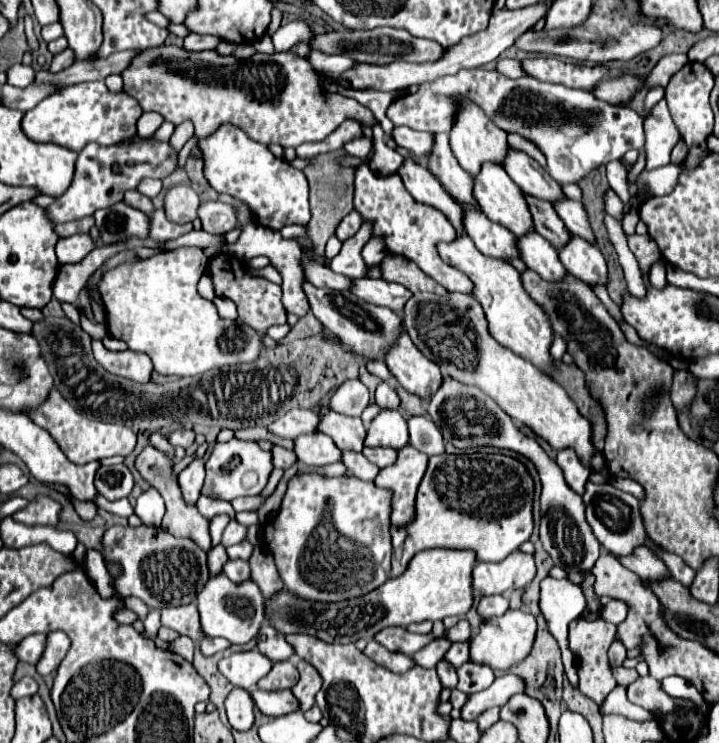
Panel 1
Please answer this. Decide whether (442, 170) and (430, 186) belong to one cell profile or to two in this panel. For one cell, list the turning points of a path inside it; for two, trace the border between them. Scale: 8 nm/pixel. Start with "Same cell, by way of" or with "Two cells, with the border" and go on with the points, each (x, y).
Two cells, with the border (426, 162), (432, 175), (440, 181), (444, 189), (450, 194), (450, 197), (461, 204)

